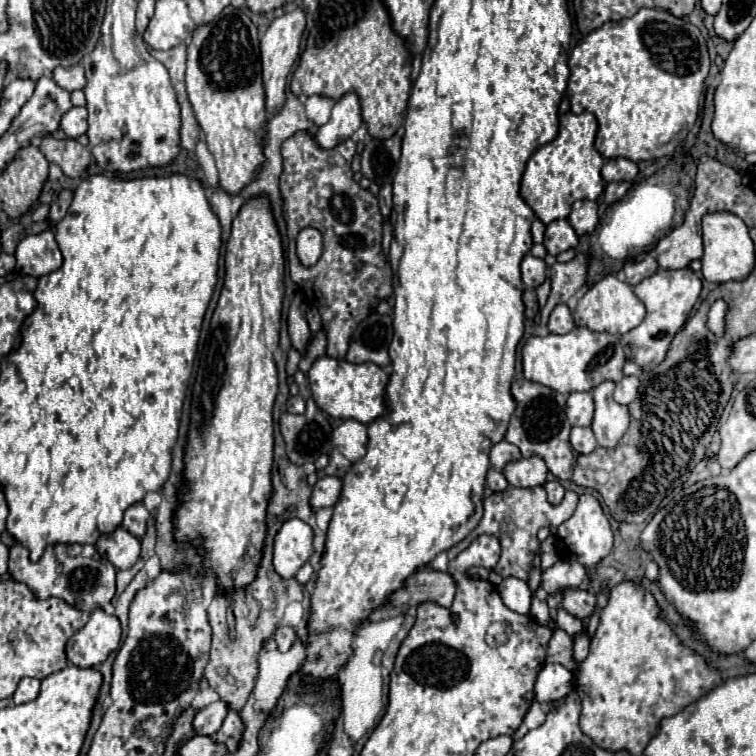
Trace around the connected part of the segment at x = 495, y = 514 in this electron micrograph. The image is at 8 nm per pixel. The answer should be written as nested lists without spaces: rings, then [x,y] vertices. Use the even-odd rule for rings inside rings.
[[[507,487],[505,491],[493,493],[489,497],[485,497],[483,501],[483,519],[479,521],[479,525],[469,533],[469,537],[465,537],[461,543],[457,543],[453,549],[447,551],[449,557],[455,559],[455,555],[459,555],[473,539],[477,539],[479,535],[493,535],[499,539],[501,543],[501,559],[495,565],[495,573],[499,573],[501,577],[519,577],[523,579],[529,589],[533,591],[533,603],[531,603],[531,615],[539,621],[539,623],[547,623],[549,621],[549,611],[545,601],[539,601],[535,591],[541,585],[541,551],[539,551],[539,541],[537,541],[537,531],[541,527],[549,527],[549,525],[561,525],[563,521],[567,521],[577,505],[577,493],[565,493],[563,501],[559,505],[551,505],[547,501],[545,489],[543,487],[529,487],[529,489],[521,489],[521,487]]]

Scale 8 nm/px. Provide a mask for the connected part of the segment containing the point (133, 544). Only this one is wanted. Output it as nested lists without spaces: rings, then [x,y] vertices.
[[[119,527],[113,535],[101,535],[95,547],[101,553],[101,557],[111,561],[115,569],[129,569],[139,557],[141,543],[129,531]]]

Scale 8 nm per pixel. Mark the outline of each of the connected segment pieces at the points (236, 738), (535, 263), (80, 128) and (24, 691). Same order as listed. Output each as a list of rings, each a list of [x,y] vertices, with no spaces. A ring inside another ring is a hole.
[[[229,711],[223,725],[221,725],[221,729],[213,737],[215,737],[215,741],[225,743],[229,753],[235,753],[237,745],[241,743],[241,733],[243,731],[245,731],[245,725],[241,725],[241,715]]]
[[[527,253],[521,261],[521,277],[523,277],[523,285],[525,289],[535,289],[545,281],[545,261],[533,257],[531,253]]]
[[[71,107],[65,117],[61,117],[61,129],[67,137],[77,139],[87,131],[87,109],[85,107]]]
[[[23,677],[17,685],[17,691],[13,693],[13,703],[29,703],[33,699],[37,699],[39,695],[39,679],[33,677]]]

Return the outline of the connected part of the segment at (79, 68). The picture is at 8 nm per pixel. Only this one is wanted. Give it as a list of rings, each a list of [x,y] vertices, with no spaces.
[[[75,65],[75,67],[57,67],[53,71],[53,79],[55,83],[65,89],[65,91],[75,91],[75,89],[83,89],[85,87],[85,71],[83,71],[83,65]]]

